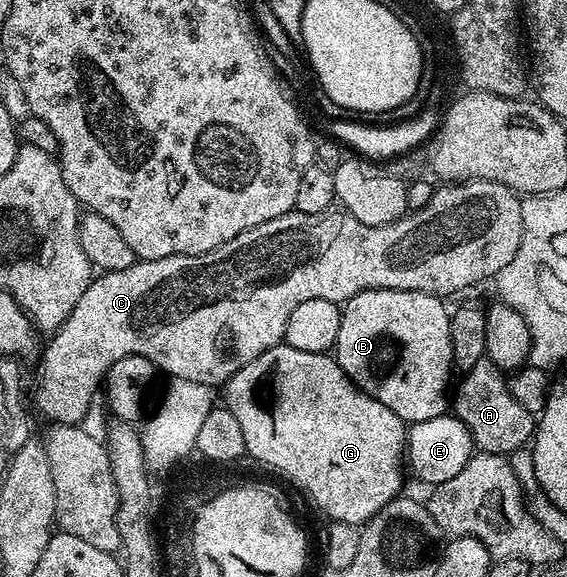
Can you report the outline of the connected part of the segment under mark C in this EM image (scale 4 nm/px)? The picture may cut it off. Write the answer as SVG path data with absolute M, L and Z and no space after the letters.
M463 181L460 183L445 183L440 187L434 188L431 195L431 203L427 203L427 207L422 209L415 209L406 212L405 216L399 218L395 223L387 223L386 225L380 225L379 227L371 227L367 223L359 223L359 219L355 219L355 215L342 211L340 208L334 207L327 213L320 213L319 215L307 215L306 213L298 213L296 211L292 213L284 213L279 215L279 219L267 219L267 223L259 223L259 227L251 227L247 231L243 231L239 235L235 235L235 239L231 239L227 243L223 243L223 247L215 247L215 251L207 251L203 255L175 255L174 257L168 257L167 259L155 259L154 261L143 261L140 259L134 260L131 267L127 267L123 271L111 271L110 273L102 272L100 275L94 276L89 286L83 295L80 295L79 301L75 303L74 309L69 315L67 315L65 322L61 327L56 330L48 338L49 346L45 349L45 362L41 365L41 378L37 381L37 409L43 416L49 420L49 423L60 423L63 425L76 425L84 422L83 419L89 413L89 404L93 401L93 396L98 396L99 390L102 388L105 376L109 374L109 368L115 363L119 363L119 359L127 359L131 355L139 355L143 359L151 359L151 363L155 363L158 370L162 374L170 373L173 379L177 381L190 381L191 383L199 383L200 385L208 385L210 387L224 386L225 382L230 377L235 375L235 371L239 371L243 367L247 367L247 363L251 363L251 359L255 359L259 355L263 355L263 351L267 351L271 347L282 344L285 340L285 332L287 331L287 319L291 319L291 311L295 311L295 307L299 307L299 303L305 302L307 299L327 299L328 301L335 301L338 303L344 303L349 301L355 295L359 295L363 291L368 289L394 289L395 291L419 291L420 293L426 293L432 297L440 297L442 299L449 299L452 293L461 293L464 289L469 289L472 285L477 285L480 281L496 278L499 271L503 271L503 267L507 267L507 263L511 263L511 259L515 259L515 251L519 251L519 243L523 239L523 211L521 210L522 198L518 194L514 193L512 189L507 188L503 183L495 183L494 181Z

